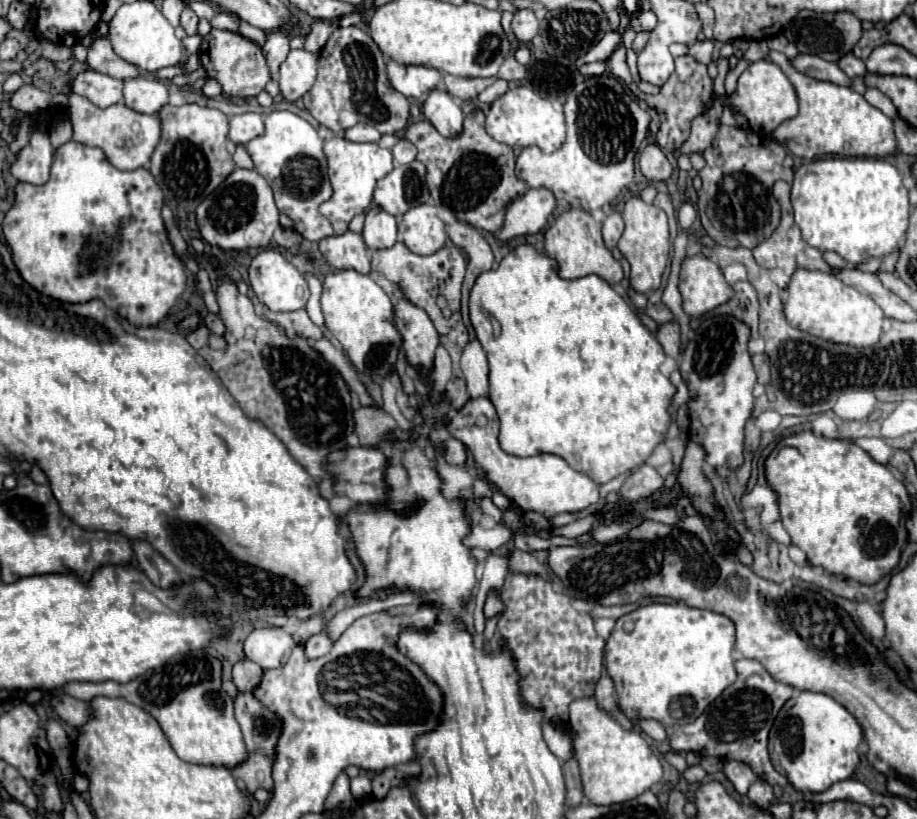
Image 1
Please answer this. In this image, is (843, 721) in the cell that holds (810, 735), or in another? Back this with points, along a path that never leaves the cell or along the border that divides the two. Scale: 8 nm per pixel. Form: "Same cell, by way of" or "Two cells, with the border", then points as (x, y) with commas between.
Same cell, by way of (829, 731)

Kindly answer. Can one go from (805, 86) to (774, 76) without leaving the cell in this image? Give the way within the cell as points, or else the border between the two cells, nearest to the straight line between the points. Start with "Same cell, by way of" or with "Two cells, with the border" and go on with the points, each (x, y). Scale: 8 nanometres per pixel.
Two cells, with the border (768, 59), (779, 65), (782, 71), (790, 78), (792, 85), (796, 88), (799, 103), (798, 115), (793, 119), (784, 121), (772, 135)

